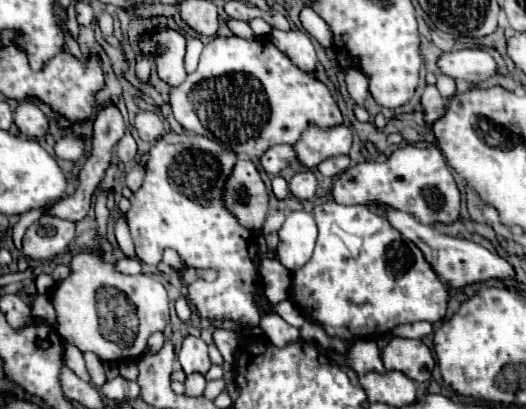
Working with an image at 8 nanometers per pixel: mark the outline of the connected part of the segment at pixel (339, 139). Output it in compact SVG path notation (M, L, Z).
M312 122L304 128L298 142L294 144L296 160L308 170L316 168L320 162L336 156L348 156L352 148L352 130L344 124L332 126L328 130L320 130L320 126L312 126Z

